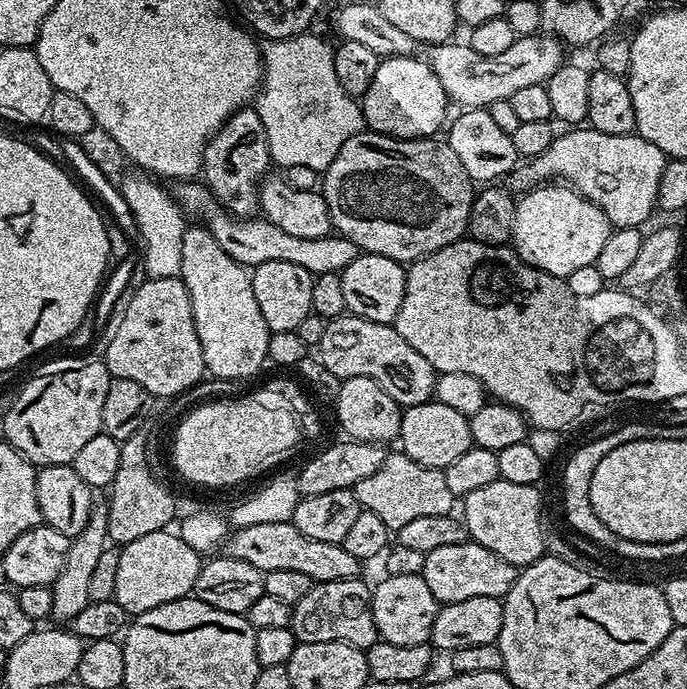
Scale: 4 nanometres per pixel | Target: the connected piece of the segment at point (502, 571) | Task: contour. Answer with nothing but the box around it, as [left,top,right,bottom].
[422,543,518,605]

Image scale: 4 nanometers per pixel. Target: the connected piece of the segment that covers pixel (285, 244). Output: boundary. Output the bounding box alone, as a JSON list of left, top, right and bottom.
[174,182,358,277]

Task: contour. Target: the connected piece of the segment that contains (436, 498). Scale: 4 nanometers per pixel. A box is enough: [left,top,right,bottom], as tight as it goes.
[354,450,454,530]

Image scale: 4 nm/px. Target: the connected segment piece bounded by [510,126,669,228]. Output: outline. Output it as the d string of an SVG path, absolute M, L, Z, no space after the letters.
M576 126L571 130L564 130L557 135L554 142L550 142L550 146L546 150L542 150L540 156L533 156L527 162L521 163L516 171L510 177L510 184L513 189L527 190L535 188L545 182L567 182L571 187L587 199L598 205L606 214L608 220L612 223L613 228L640 228L652 216L652 211L657 211L658 201L660 199L660 183L662 182L662 174L667 166L669 157L664 155L662 150L658 150L658 146L654 146L654 142L646 142L646 138L642 138L639 134L627 136L626 134L602 134L598 130L594 130L590 126Z

